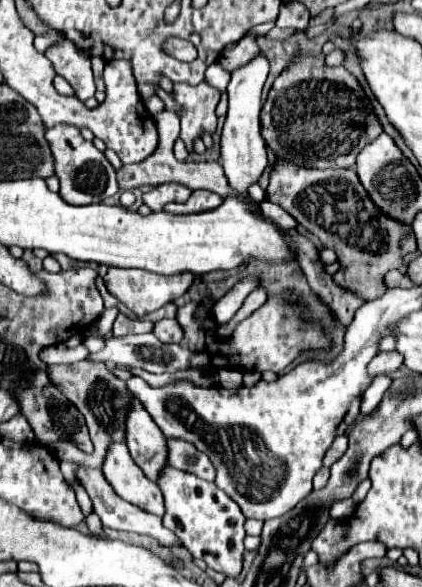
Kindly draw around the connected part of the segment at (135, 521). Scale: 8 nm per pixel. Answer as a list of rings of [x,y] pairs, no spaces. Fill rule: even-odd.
[[[78,465],[76,469],[76,479],[80,481],[80,485],[86,489],[86,493],[90,495],[92,499],[92,505],[94,505],[94,513],[98,513],[98,517],[102,519],[102,525],[104,527],[112,527],[112,529],[120,529],[120,531],[132,531],[132,533],[144,533],[144,535],[150,535],[154,539],[158,539],[160,545],[164,547],[172,547],[172,545],[180,545],[180,541],[176,541],[176,535],[172,531],[168,531],[164,525],[162,525],[162,519],[152,515],[152,513],[146,513],[142,511],[140,507],[124,501],[122,497],[118,497],[114,493],[114,489],[108,485],[102,469],[94,469],[94,467],[84,467],[84,465]]]

